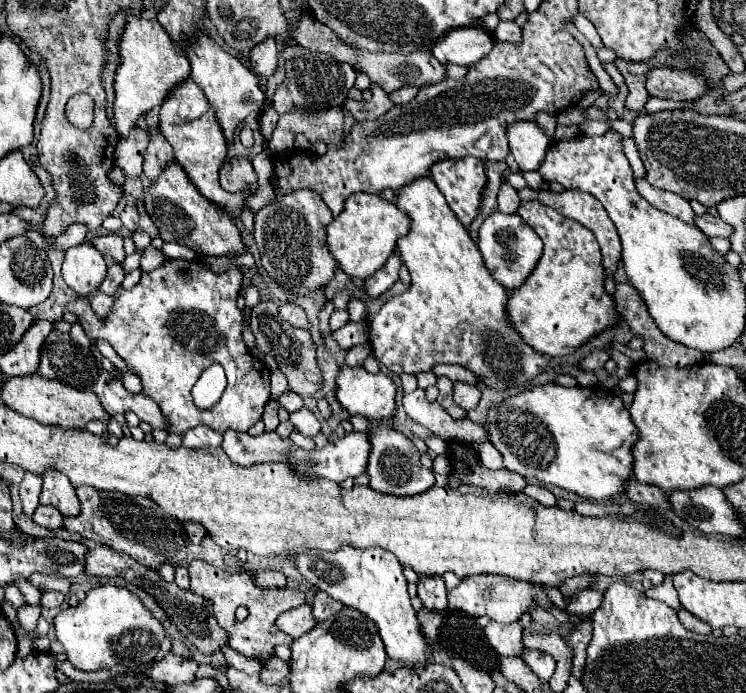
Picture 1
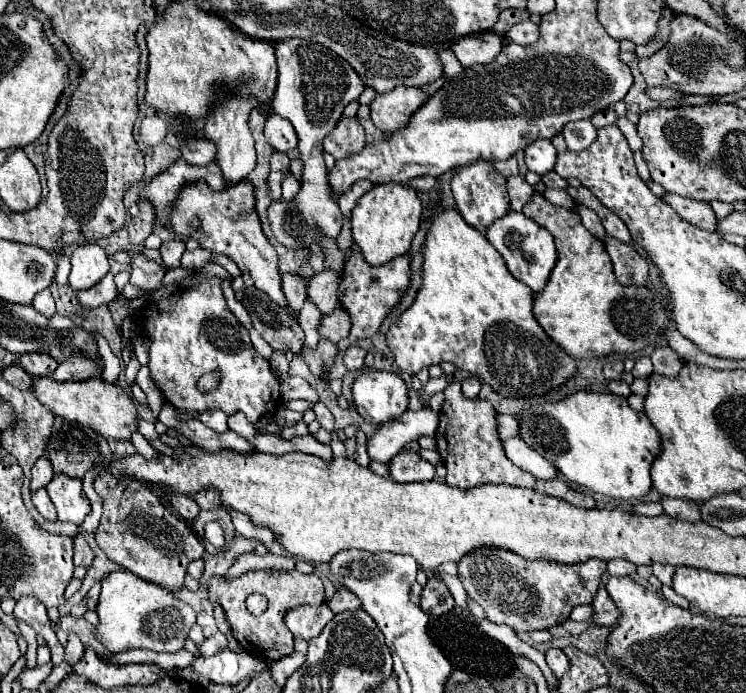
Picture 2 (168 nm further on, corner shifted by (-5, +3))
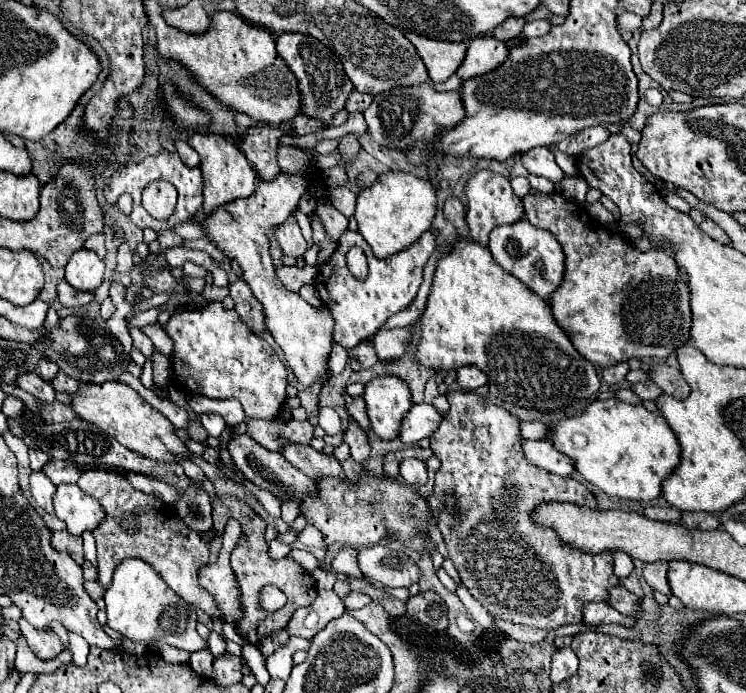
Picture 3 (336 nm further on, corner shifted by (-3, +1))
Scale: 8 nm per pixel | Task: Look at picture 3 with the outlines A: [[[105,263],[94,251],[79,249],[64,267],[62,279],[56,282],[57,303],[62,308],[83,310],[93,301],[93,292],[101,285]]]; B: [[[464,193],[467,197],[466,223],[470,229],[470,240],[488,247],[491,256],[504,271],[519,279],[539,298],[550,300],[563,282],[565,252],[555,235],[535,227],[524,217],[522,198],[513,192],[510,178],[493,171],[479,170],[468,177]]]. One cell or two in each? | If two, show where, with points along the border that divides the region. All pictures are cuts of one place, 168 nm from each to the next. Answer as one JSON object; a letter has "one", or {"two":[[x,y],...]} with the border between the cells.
{"A":{"two":[[62,279],[78,290],[92,292]]},"B":{"two":[[523,216],[510,224],[499,224],[496,226],[489,233],[488,246]]}}

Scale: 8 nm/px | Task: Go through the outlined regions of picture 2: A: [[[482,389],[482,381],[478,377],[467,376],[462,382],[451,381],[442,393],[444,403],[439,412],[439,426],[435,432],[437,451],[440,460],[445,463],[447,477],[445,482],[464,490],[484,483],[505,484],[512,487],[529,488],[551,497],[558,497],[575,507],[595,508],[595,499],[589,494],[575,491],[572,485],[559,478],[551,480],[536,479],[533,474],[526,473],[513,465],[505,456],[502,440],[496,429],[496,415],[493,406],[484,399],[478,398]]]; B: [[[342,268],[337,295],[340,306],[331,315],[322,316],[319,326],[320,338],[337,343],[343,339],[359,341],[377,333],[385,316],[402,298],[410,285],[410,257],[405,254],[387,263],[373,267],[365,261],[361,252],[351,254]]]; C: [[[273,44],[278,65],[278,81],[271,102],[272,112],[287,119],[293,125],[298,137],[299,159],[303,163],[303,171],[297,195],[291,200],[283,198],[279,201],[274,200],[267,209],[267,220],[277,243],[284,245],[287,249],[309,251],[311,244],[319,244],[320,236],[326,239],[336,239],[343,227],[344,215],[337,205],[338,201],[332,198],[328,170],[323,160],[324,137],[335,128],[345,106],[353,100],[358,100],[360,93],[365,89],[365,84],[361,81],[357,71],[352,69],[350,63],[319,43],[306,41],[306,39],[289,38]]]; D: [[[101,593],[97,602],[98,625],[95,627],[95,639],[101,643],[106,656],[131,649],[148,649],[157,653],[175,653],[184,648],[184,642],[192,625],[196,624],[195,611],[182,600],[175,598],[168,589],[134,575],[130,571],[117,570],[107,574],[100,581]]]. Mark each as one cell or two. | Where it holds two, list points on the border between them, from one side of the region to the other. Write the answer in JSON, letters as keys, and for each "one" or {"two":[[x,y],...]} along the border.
{"A":{"two":[[462,382],[462,393],[468,398],[477,398]]},"B":{"two":[[344,309],[351,322],[349,337]]},"C":"one","D":"one"}

